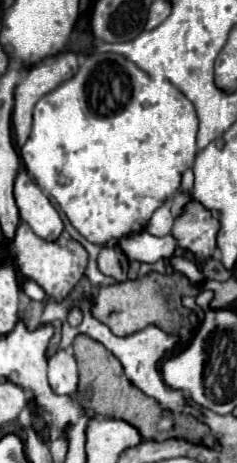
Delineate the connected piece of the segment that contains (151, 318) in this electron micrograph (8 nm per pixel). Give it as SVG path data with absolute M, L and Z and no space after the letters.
M149 273L147 277L139 277L135 281L99 287L97 295L91 297L91 313L95 315L95 319L107 323L107 327L111 327L111 331L121 337L141 331L147 325L157 325L167 333L179 335L183 343L191 339L193 325L189 325L189 313L181 303L181 293L171 285L169 275Z

